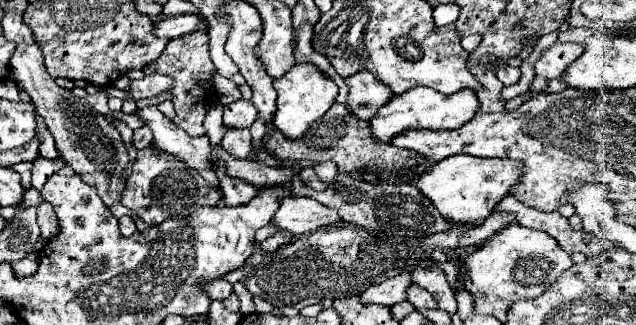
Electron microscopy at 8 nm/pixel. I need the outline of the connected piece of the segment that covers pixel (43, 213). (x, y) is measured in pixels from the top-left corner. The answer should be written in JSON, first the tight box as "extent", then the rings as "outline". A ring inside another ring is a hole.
{"extent":[37,202,59,240],"outline":[[[43,202],[41,206],[37,206],[37,224],[39,224],[41,236],[45,240],[51,240],[59,234],[59,220],[49,202]]]}

